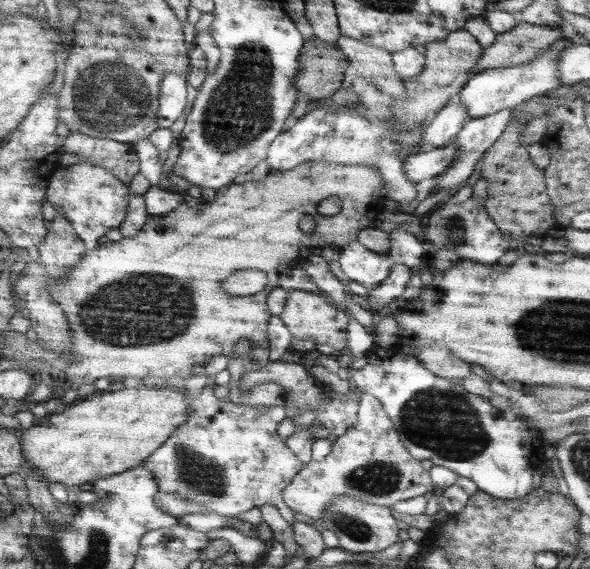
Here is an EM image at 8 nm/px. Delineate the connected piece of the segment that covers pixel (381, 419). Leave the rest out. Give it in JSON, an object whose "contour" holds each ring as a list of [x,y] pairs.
{"contour":[[[359,393],[354,424],[331,442],[330,452],[322,460],[311,458],[300,467],[292,480],[282,488],[282,501],[290,511],[312,518],[319,527],[326,506],[342,496],[391,507],[394,502],[422,496],[433,490],[428,471],[422,469],[419,460],[406,452],[381,404],[372,396]]]}

